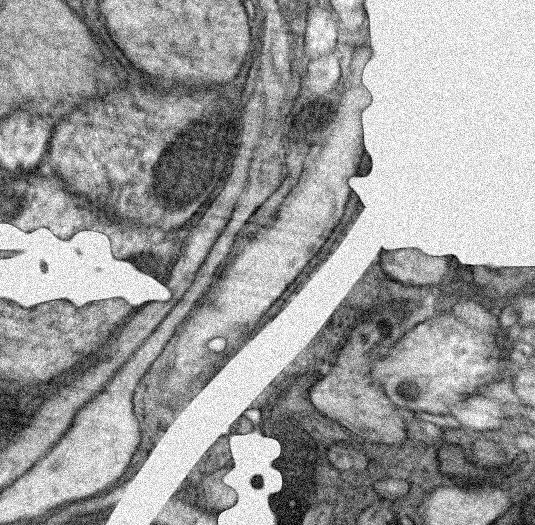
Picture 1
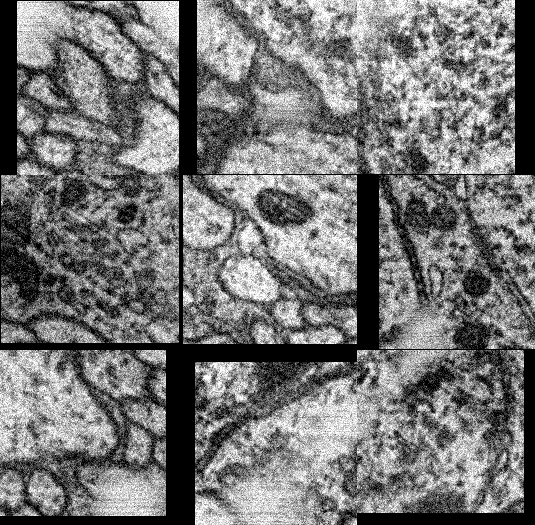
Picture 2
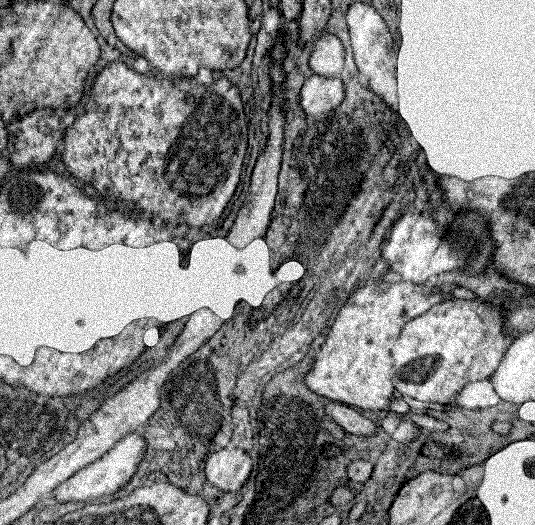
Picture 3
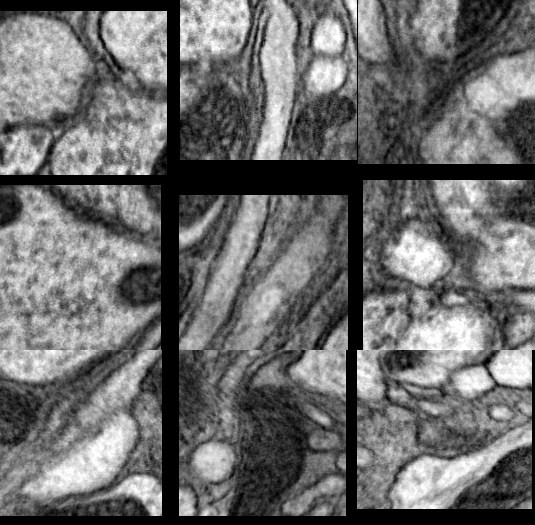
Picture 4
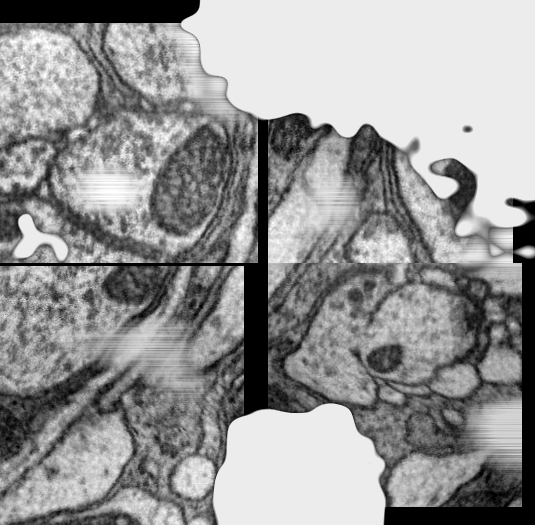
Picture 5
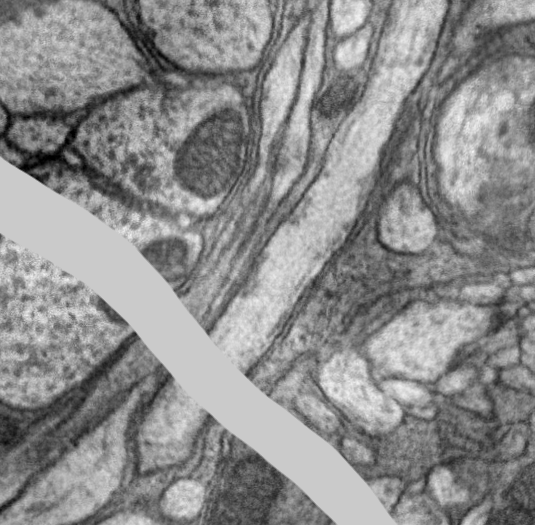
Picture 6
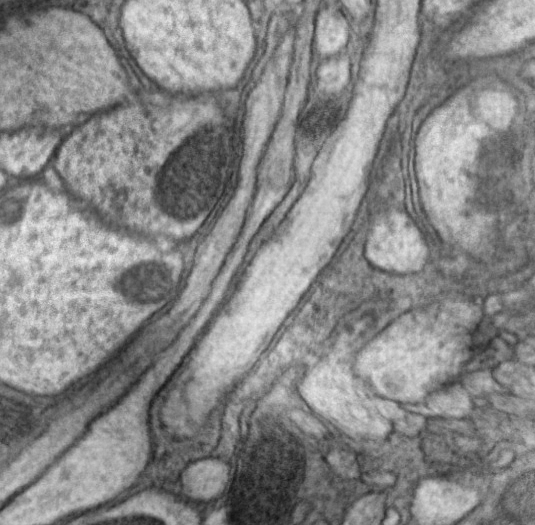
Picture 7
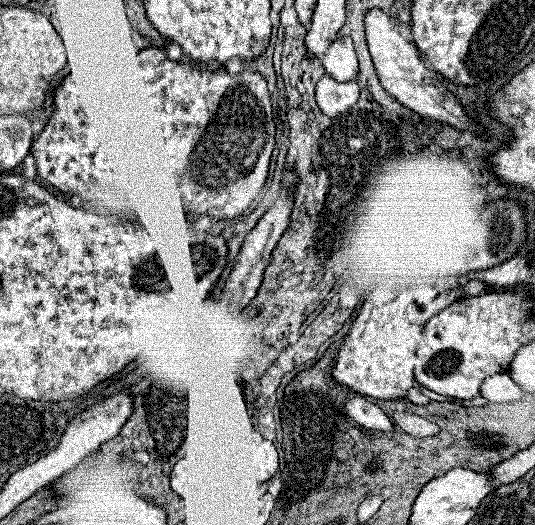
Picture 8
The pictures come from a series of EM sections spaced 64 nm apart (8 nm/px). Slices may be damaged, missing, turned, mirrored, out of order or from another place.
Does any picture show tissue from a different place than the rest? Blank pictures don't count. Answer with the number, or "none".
2

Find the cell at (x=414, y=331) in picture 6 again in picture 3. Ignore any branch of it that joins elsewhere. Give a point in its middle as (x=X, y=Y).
(x=456, y=343)

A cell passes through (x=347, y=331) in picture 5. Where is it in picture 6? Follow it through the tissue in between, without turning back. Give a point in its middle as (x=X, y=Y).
(x=345, y=378)

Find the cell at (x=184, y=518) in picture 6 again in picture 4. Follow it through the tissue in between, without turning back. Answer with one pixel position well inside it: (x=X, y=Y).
(x=214, y=461)

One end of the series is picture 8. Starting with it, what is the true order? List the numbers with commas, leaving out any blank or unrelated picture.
8, 3, 4, 5, 1, 7, 6

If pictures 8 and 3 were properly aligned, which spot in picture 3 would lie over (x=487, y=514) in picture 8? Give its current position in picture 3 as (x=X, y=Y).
(x=453, y=522)

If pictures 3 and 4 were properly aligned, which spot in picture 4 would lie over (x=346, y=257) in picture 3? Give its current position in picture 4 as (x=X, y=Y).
(x=336, y=276)

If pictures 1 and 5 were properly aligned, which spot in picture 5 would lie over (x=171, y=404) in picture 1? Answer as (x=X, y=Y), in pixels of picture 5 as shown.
(x=165, y=419)

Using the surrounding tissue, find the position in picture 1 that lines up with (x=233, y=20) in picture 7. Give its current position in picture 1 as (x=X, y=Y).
(x=230, y=18)

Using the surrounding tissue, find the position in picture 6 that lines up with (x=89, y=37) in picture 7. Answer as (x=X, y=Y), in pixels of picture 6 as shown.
(x=102, y=23)

